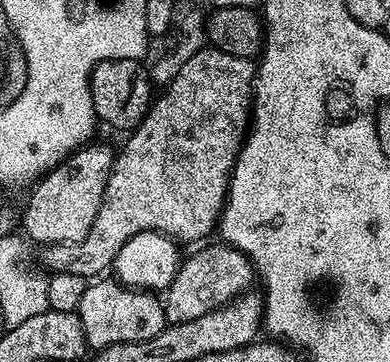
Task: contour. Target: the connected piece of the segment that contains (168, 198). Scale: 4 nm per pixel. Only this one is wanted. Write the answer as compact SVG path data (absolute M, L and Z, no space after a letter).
M203 47L203 49L201 49L199 53L197 53L196 55L192 55L188 59L188 63L184 63L184 67L180 67L180 71L176 75L176 79L172 79L169 85L165 86L165 88L163 88L161 92L159 92L162 93L159 95L159 97L157 94L157 96L153 98L150 109L146 113L146 118L144 118L144 120L142 120L142 122L139 123L139 125L137 125L136 128L134 128L134 130L129 134L129 136L127 136L130 138L128 138L127 141L123 143L122 150L120 148L117 150L114 159L114 166L112 167L112 171L108 175L108 183L104 187L104 197L102 199L102 202L100 203L100 209L96 211L96 219L92 219L92 229L88 231L88 235L84 235L84 239L82 241L77 241L74 245L47 245L45 247L39 248L37 250L39 252L38 253L39 259L42 261L66 261L66 265L64 265L65 272L71 273L72 275L80 275L81 277L85 277L87 279L94 279L97 278L99 275L105 274L102 272L104 272L105 269L107 272L107 270L109 270L111 266L113 266L115 255L118 254L118 252L120 251L120 247L122 247L124 243L128 241L128 239L132 239L132 235L140 235L144 231L152 231L153 233L163 233L165 237L170 237L173 239L173 241L179 243L185 243L185 241L198 241L198 240L199 240L198 242L201 242L203 239L206 239L206 238L201 239L201 237L206 237L209 235L209 233L212 233L212 230L215 228L215 226L217 226L219 215L222 214L222 205L224 204L224 202L226 202L226 189L230 185L230 172L234 170L234 160L238 158L238 153L242 149L242 143L246 136L246 130L250 123L250 115L252 112L252 86L254 84L255 72L256 72L255 66L251 64L251 62L247 60L247 58L237 57L236 55L228 55L224 51L220 51L219 49L215 49L213 47Z

